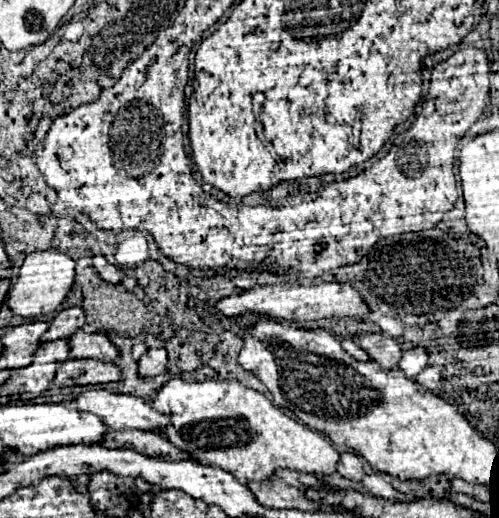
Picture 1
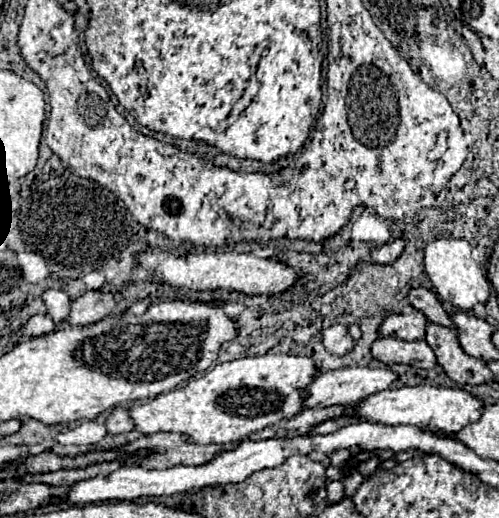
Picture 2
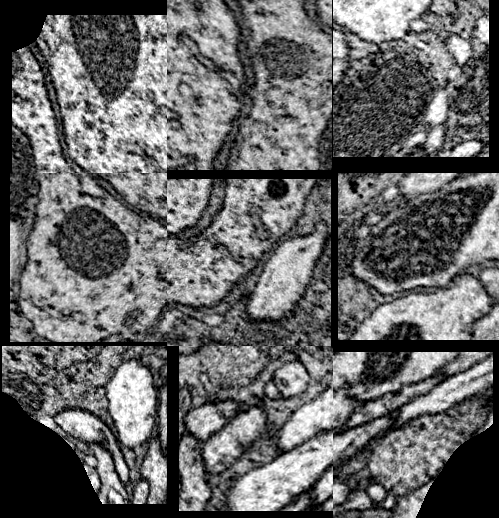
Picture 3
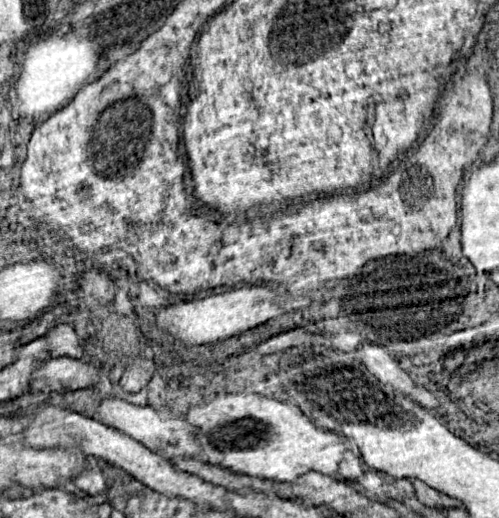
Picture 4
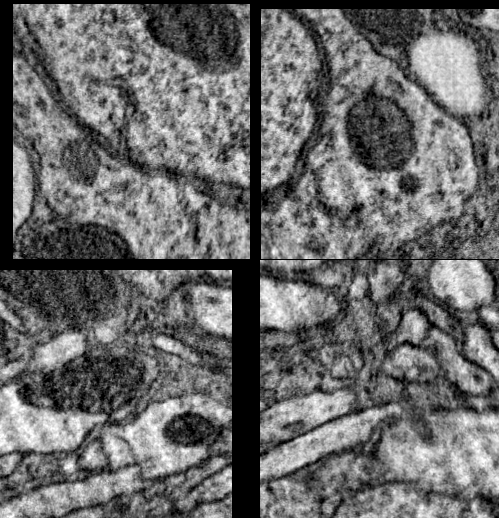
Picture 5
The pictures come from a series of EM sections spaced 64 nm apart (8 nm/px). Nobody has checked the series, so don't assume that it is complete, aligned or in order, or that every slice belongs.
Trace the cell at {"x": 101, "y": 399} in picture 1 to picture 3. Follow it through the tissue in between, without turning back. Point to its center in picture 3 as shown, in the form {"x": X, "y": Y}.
{"x": 332, "y": 408}

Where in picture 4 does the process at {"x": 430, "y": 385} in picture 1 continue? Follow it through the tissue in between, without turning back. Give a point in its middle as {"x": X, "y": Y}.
{"x": 424, "y": 398}

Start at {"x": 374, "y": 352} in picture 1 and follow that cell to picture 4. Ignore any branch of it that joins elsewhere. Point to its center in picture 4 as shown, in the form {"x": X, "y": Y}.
{"x": 386, "y": 369}

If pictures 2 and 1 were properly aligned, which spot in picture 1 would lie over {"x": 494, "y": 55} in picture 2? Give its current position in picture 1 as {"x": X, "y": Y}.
{"x": 10, "y": 67}

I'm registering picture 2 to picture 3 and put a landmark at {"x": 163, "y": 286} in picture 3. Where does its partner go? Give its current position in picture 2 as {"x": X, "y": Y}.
{"x": 364, "y": 196}

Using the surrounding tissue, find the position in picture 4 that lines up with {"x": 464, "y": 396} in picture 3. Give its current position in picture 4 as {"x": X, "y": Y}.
{"x": 255, "y": 517}

